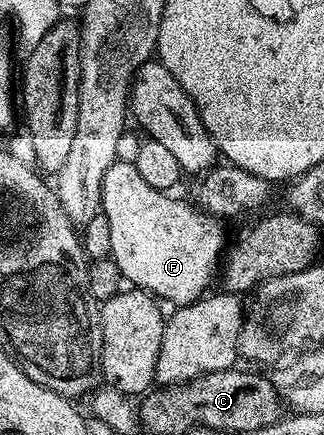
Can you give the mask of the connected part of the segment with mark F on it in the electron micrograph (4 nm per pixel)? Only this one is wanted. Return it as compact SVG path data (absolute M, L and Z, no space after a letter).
M119 159L112 163L112 167L108 167L102 180L100 212L107 217L111 235L109 256L113 258L121 276L127 282L130 280L131 286L145 290L155 298L163 297L164 300L171 301L171 306L181 307L191 305L209 290L206 288L219 272L228 240L226 241L226 233L222 230L223 222L219 218L203 213L201 209L185 200L177 201L172 196L174 195L169 192L162 192L144 183L133 160Z

